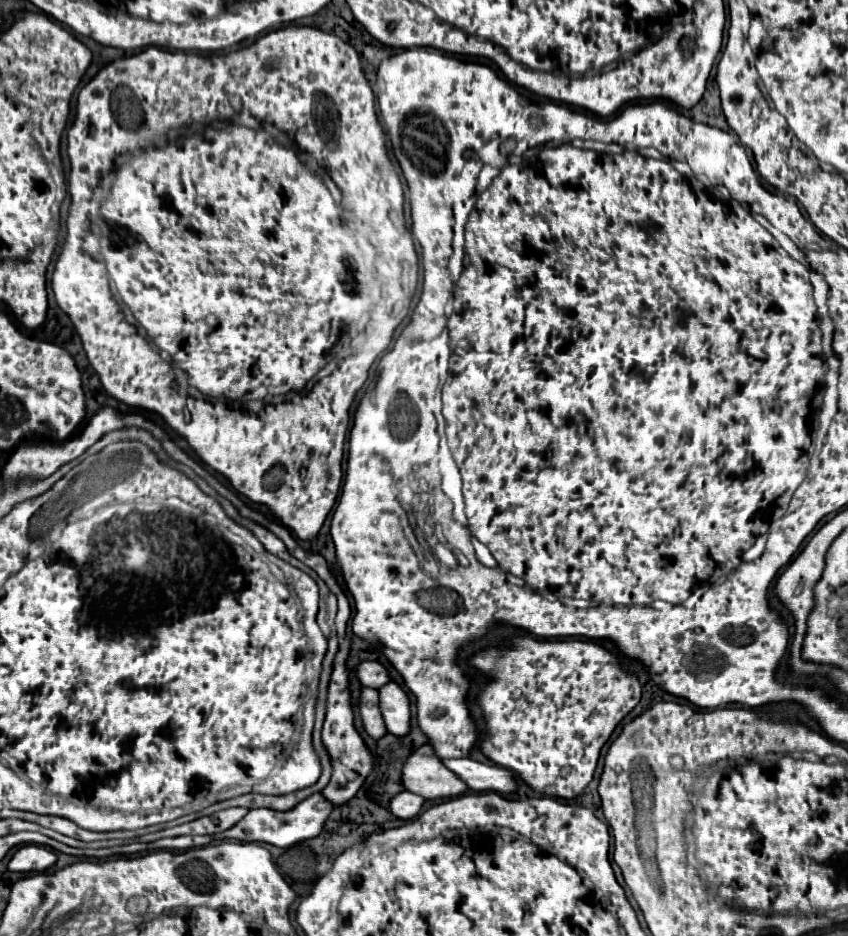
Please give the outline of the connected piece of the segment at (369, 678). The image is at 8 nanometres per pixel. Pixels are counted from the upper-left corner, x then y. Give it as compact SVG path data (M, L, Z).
M362 661L362 663L358 663L356 677L358 677L360 685L372 687L372 689L378 689L378 687L382 687L382 683L390 681L388 671L378 661Z

